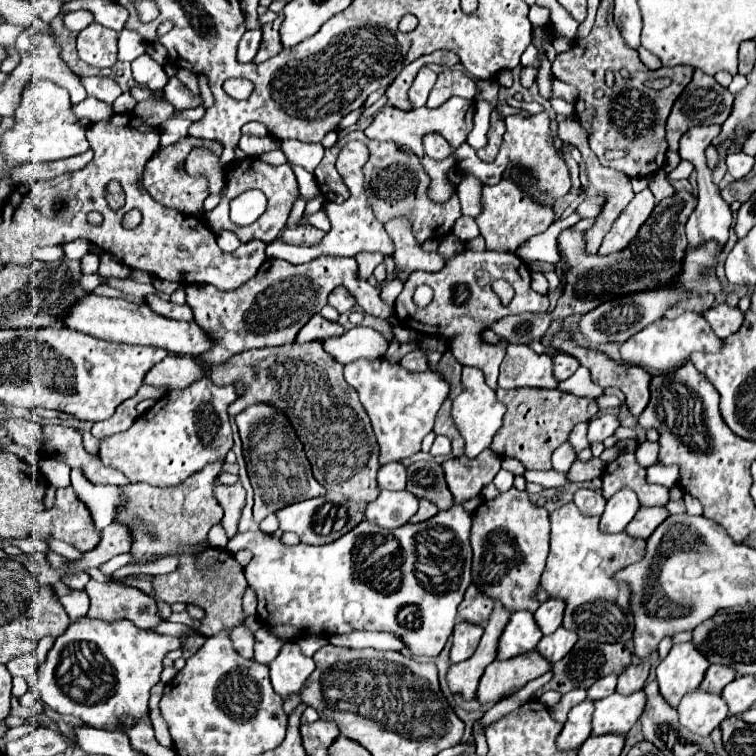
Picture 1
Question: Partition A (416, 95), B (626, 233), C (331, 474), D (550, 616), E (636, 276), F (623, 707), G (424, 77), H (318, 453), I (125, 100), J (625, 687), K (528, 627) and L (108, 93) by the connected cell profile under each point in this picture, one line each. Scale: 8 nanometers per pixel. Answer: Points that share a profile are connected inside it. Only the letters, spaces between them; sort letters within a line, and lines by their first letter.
A G
B
C H
D
E
F
I
J
K
L

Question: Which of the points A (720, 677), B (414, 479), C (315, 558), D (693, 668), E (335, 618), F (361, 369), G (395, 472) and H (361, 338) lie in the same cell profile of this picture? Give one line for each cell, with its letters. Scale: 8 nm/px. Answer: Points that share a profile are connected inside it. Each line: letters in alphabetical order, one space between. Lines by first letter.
A
B
C E
D
F
G
H

